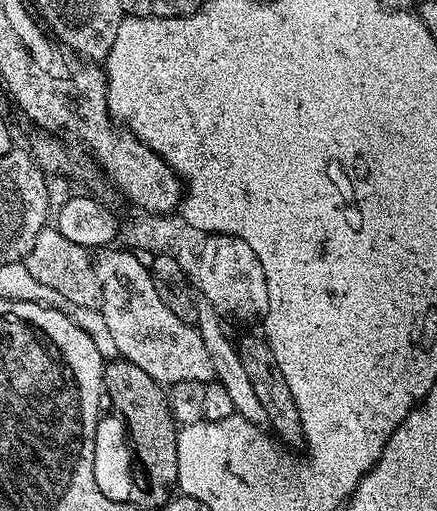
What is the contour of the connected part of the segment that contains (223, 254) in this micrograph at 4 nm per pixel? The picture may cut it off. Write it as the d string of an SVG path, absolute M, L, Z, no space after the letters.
M217 233L207 235L195 280L198 291L201 290L203 294L202 299L223 318L260 323L270 309L263 266L260 265L255 250L241 238Z

